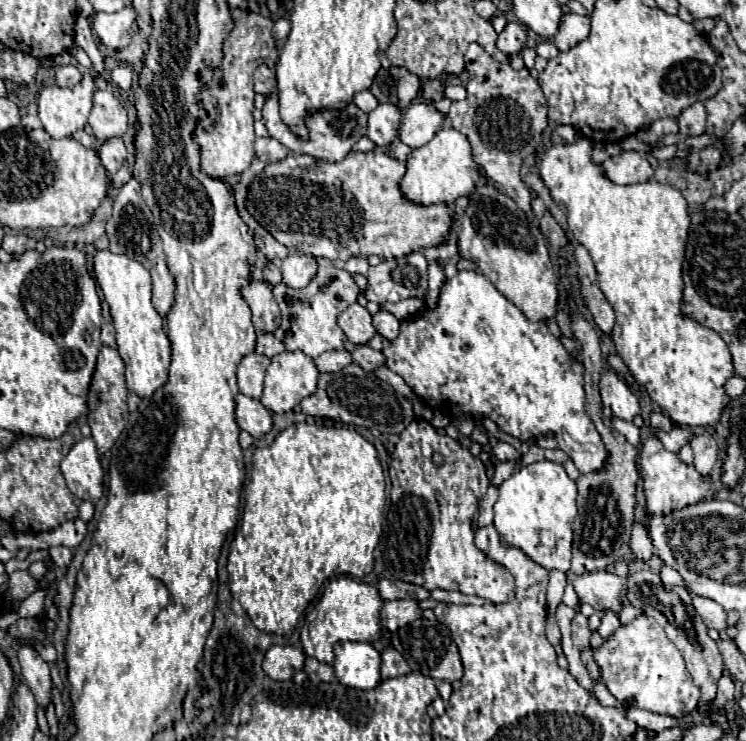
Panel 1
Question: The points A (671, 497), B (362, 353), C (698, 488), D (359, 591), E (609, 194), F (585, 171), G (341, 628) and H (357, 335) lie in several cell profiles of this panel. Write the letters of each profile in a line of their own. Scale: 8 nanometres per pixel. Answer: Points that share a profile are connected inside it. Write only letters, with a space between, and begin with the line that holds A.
A C
B
D G
E F
H

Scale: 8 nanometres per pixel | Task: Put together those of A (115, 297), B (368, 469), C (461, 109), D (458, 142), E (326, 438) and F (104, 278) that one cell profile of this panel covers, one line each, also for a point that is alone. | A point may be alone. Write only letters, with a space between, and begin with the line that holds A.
A F
B E
C
D

